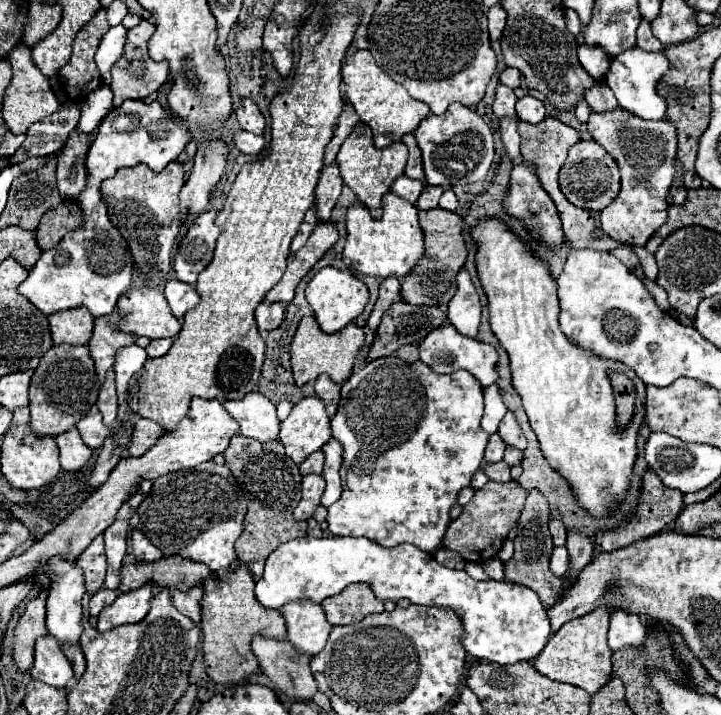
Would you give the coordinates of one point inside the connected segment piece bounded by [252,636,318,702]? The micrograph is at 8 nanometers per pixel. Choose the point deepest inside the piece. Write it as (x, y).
(289, 669)

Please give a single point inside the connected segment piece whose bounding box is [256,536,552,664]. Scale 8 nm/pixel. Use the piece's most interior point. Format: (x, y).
(504, 622)

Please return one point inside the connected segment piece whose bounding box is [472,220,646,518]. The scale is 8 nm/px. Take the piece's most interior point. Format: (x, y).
(566, 392)

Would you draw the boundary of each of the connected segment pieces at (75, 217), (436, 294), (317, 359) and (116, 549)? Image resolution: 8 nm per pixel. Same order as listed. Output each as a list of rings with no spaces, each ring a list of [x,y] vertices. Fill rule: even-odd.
[[[64,200],[56,210],[44,214],[36,230],[36,242],[42,250],[54,248],[60,238],[76,230],[82,224],[82,208],[76,200]]]
[[[442,208],[420,210],[420,228],[424,232],[426,252],[424,258],[414,266],[414,270],[402,280],[402,298],[408,304],[428,304],[428,306],[446,306],[450,298],[456,294],[456,274],[464,266],[468,258],[468,248],[464,242],[462,224],[464,220],[456,212],[448,212]]]
[[[312,316],[302,318],[294,340],[292,340],[292,372],[294,372],[294,382],[298,386],[304,386],[310,380],[316,380],[322,372],[326,372],[334,382],[342,384],[348,380],[352,374],[354,360],[364,346],[364,332],[356,324],[348,324],[342,332],[336,334],[326,334],[320,330],[318,322]]]
[[[124,504],[112,526],[106,528],[104,532],[104,540],[106,540],[106,556],[108,556],[108,572],[106,572],[106,580],[104,586],[118,590],[120,586],[120,568],[122,568],[122,558],[126,554],[126,536],[128,536],[128,520],[134,514],[134,510]]]

